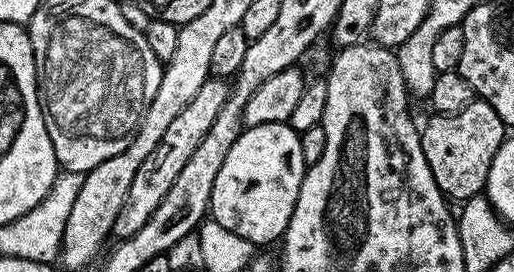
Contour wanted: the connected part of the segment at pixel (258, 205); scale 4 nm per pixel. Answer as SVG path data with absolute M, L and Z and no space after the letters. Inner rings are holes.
M289 123L252 125L241 131L236 140L232 143L232 148L228 151L228 156L216 176L215 185L212 186L209 215L213 220L220 222L220 226L224 226L224 230L232 230L232 234L240 234L240 238L248 238L248 242L252 242L256 246L270 244L273 240L274 243L281 241L282 237L286 234L288 222L292 218L292 210L296 206L296 198L300 194L302 180L306 177L308 165L304 162L304 150L300 150L301 141L301 135L295 132L294 129L290 127Z

